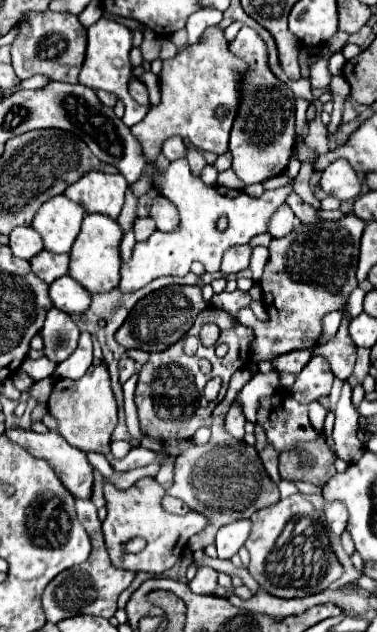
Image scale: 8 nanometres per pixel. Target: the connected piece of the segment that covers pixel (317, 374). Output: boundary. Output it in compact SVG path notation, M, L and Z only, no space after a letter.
M312 355L308 365L298 373L296 383L292 385L290 391L292 391L292 397L296 397L296 401L312 403L320 395L330 393L332 381L334 381L334 375L328 361L322 355Z

